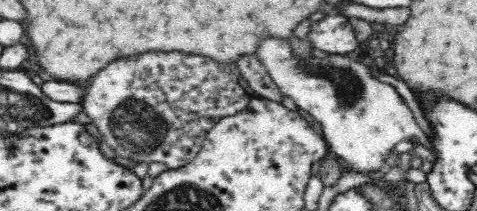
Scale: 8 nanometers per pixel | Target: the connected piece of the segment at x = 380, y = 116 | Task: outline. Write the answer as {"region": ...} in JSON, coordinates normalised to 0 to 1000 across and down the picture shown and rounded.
{"region":[[[579,180],[553,190],[537,242],[537,261],[551,294],[589,441],[612,464],[625,507],[648,531],[671,578],[692,725],[713,754],[719,806],[763,820],[805,801],[818,711],[839,668],[855,668],[864,654],[904,720],[916,725],[908,668],[876,597],[860,512],[843,474],[839,445],[820,403],[792,384],[771,308],[730,275],[725,261],[692,261],[679,280],[658,265],[646,280],[621,280],[612,270],[608,209]]]}

